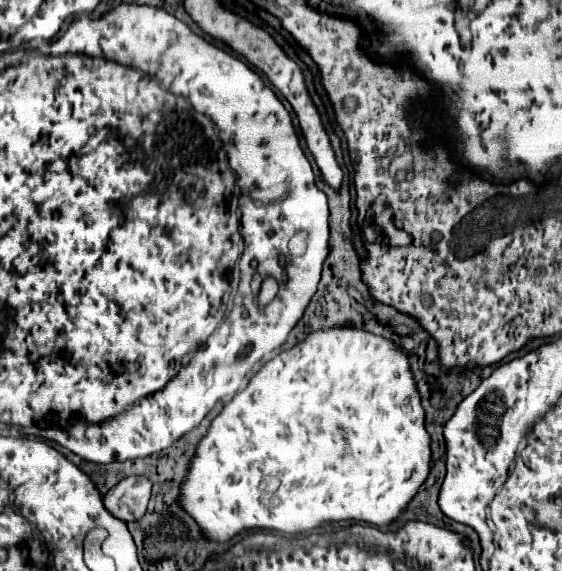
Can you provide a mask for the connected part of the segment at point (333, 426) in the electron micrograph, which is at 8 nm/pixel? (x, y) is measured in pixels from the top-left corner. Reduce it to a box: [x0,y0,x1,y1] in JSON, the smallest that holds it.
[179,328,431,542]

